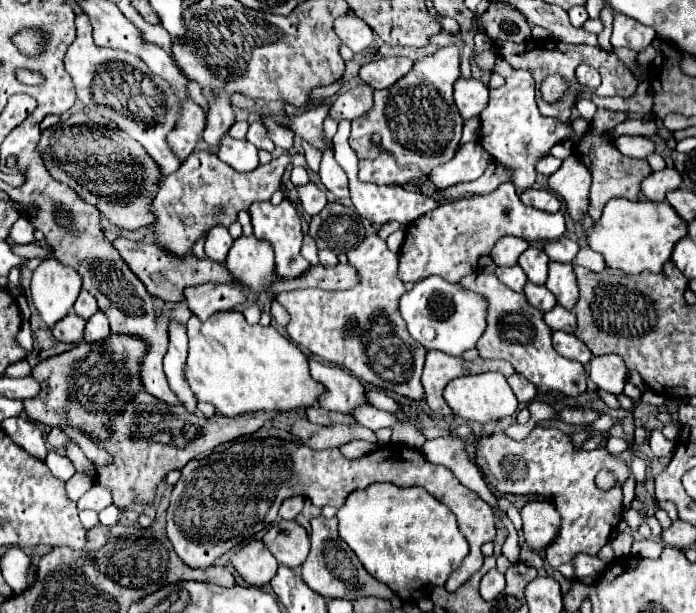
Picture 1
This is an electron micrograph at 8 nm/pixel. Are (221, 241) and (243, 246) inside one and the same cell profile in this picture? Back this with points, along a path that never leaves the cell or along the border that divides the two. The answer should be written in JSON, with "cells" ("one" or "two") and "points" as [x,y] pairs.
{"cells":"two","points":[[225,264],[226,257],[230,252],[230,247],[232,247],[235,240]]}

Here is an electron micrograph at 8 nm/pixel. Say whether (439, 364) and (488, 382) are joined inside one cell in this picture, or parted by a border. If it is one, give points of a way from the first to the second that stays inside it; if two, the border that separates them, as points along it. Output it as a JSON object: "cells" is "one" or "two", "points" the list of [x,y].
{"cells":"two","points":[[455,416],[455,413],[446,403],[443,396],[444,389],[450,381],[466,375],[477,375],[487,372],[498,372],[507,378]]}

